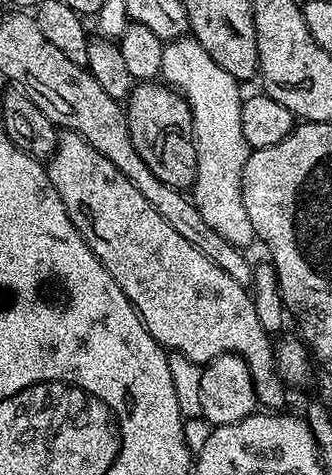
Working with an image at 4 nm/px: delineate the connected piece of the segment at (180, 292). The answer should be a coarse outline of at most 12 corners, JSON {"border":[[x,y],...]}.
{"border":[[84,137],[48,177],[167,352],[287,384],[251,292]]}

